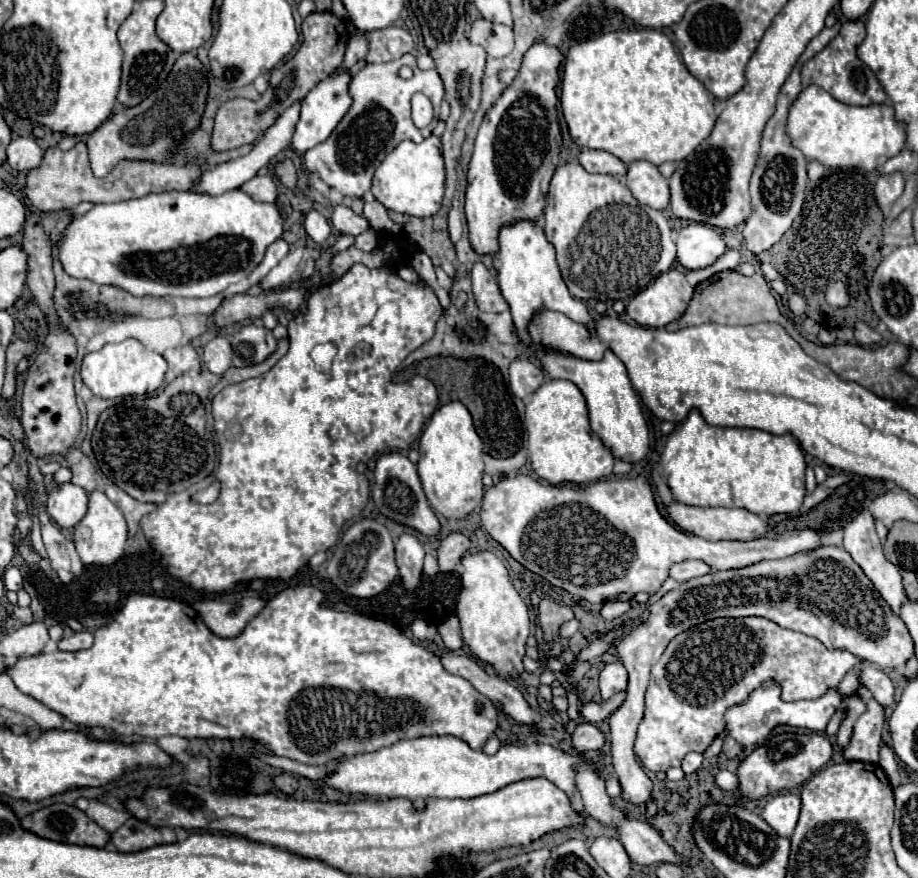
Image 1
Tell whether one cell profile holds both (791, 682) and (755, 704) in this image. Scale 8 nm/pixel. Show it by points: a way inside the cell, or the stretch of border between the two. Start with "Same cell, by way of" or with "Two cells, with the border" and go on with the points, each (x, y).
Two cells, with the border (728, 709), (732, 705), (745, 701), (754, 689), (757, 689), (768, 679), (774, 679), (774, 681), (781, 685), (781, 698), (784, 701), (814, 699)

